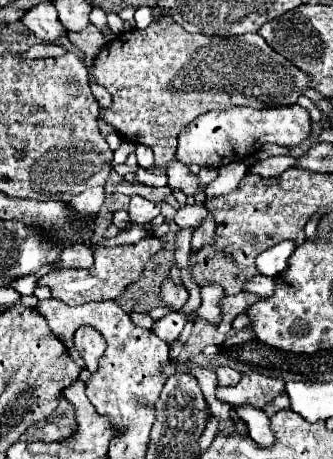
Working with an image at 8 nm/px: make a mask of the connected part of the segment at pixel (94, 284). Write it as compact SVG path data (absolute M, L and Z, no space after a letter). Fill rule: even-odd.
M146 236L138 244L130 246L116 246L116 248L96 248L94 250L94 266L88 270L60 270L50 272L40 278L38 284L50 286L52 298L66 302L68 306L80 306L86 302L98 302L98 300L114 300L122 294L122 290L136 282L150 260L152 252L158 252L162 248L162 242L156 236Z

